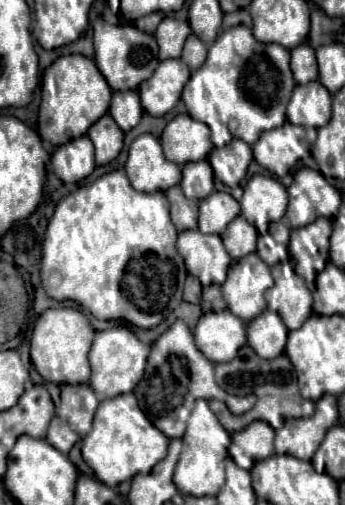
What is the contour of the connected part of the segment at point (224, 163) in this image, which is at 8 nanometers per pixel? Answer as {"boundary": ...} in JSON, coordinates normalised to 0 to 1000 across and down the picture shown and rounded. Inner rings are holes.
{"boundary":[[[675,273],[658,289],[612,297],[606,325],[617,329],[629,356],[681,372],[710,352],[728,313],[728,289],[693,273]]]}

